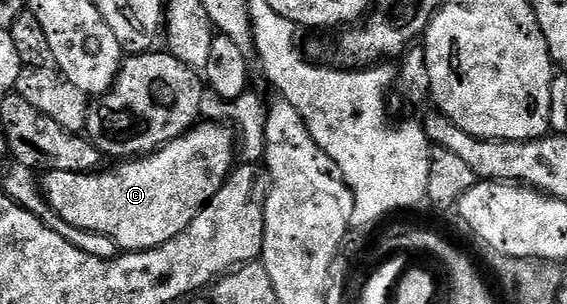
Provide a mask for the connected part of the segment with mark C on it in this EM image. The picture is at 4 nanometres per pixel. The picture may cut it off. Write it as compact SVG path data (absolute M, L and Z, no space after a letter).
M203 120L152 154L120 161L112 165L115 166L112 170L103 168L90 174L46 171L41 178L41 193L49 209L65 220L65 224L112 238L123 252L152 250L185 232L185 228L189 228L189 224L193 224L193 220L207 207L209 200L217 196L232 172L231 161L237 158L236 150L237 134L230 125L219 120Z

